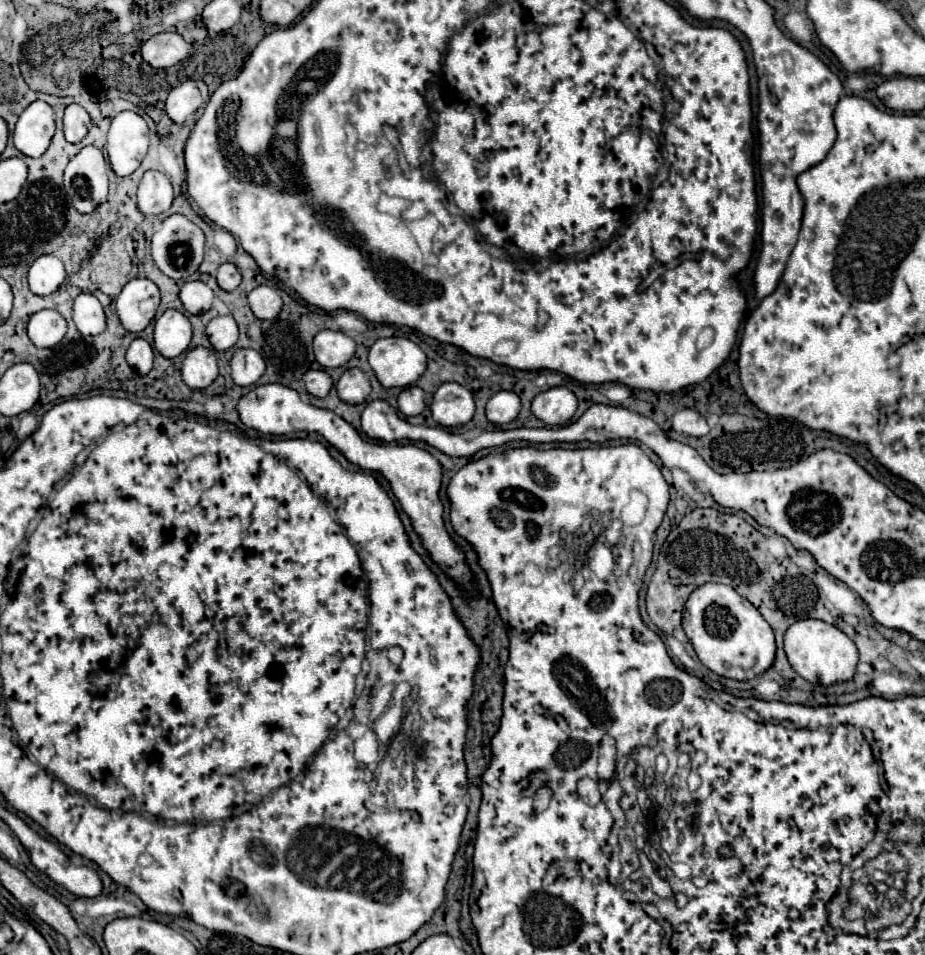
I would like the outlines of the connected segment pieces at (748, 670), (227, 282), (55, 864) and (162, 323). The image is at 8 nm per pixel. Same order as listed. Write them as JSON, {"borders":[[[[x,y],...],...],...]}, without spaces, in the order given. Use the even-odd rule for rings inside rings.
{"borders":[[[[702,584],[686,600],[682,610],[682,628],[694,646],[696,656],[706,668],[718,676],[734,680],[750,680],[774,662],[776,646],[774,632],[762,618],[762,614],[742,598],[734,588],[726,584]],[[730,616],[736,620],[736,628],[730,634]]],[[[226,262],[226,264],[220,264],[220,266],[218,266],[216,280],[218,280],[218,286],[220,286],[222,290],[230,292],[230,290],[234,290],[234,288],[242,282],[242,276],[240,276],[240,272],[238,272],[238,268],[236,268],[234,264]]],[[[20,820],[20,824],[8,824],[10,830],[18,836],[18,840],[22,842],[22,846],[28,850],[28,856],[30,856],[30,862],[40,870],[44,872],[46,876],[50,876],[56,884],[64,886],[68,892],[76,894],[76,896],[86,896],[86,898],[94,898],[102,892],[102,882],[100,882],[100,876],[94,868],[88,868],[88,866],[74,866],[68,862],[68,856],[50,840],[38,836],[24,820]]],[[[166,310],[154,324],[154,346],[166,358],[176,358],[188,350],[192,326],[178,310]]]]}

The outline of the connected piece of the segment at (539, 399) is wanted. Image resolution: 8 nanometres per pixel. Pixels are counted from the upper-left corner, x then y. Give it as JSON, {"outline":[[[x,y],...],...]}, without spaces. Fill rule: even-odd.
{"outline":[[[556,386],[546,392],[540,392],[532,400],[532,414],[550,426],[566,424],[574,416],[576,408],[578,408],[578,400],[574,392],[570,392],[564,386]]]}

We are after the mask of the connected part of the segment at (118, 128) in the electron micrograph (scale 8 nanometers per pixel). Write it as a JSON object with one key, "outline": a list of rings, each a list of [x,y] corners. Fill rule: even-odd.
{"outline":[[[120,112],[108,130],[108,160],[118,176],[132,174],[148,150],[148,124],[136,112]]]}

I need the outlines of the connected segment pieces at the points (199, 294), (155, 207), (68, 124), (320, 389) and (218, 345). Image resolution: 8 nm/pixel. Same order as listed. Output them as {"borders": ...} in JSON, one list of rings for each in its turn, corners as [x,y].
{"borders":[[[[200,280],[184,282],[180,288],[180,300],[190,314],[202,314],[210,310],[214,292]]],[[[148,170],[138,186],[138,208],[144,214],[162,214],[172,204],[172,184],[170,180],[158,172]]],[[[70,104],[64,112],[64,136],[68,142],[80,142],[88,130],[90,130],[92,122],[90,122],[90,116],[88,112],[78,106],[78,104]]],[[[310,370],[304,376],[304,384],[312,396],[324,398],[328,394],[328,390],[332,388],[332,378],[324,370]]],[[[228,314],[228,316],[216,316],[208,322],[206,326],[206,334],[208,334],[208,340],[212,342],[212,346],[218,350],[218,352],[224,352],[228,348],[232,348],[238,340],[238,326],[234,322],[234,318]]]]}

